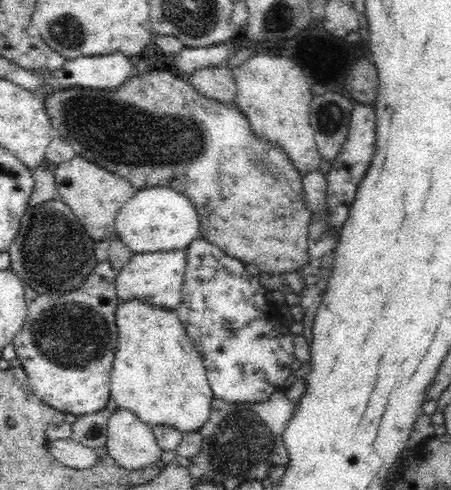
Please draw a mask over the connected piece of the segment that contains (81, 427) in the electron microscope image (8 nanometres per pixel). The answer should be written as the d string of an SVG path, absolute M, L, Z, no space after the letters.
M100 409L98 412L79 415L77 420L72 424L74 441L98 448L104 446L107 439L107 422L110 416L109 409Z

